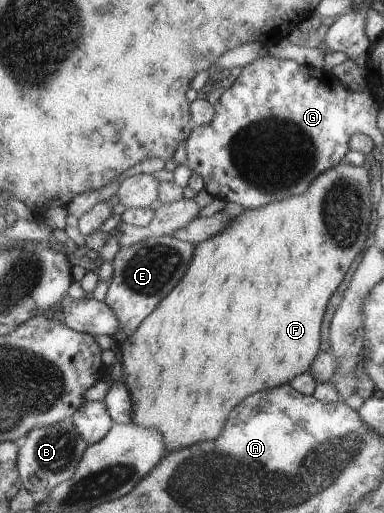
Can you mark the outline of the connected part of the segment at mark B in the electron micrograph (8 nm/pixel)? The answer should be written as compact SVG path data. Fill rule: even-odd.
M65 417L64 421L53 425L41 425L31 429L19 444L16 462L23 488L37 497L47 495L57 485L73 477L87 447L85 439L75 429L72 417Z

